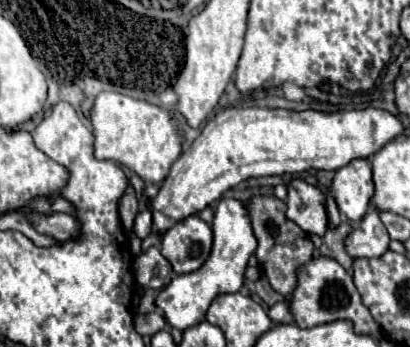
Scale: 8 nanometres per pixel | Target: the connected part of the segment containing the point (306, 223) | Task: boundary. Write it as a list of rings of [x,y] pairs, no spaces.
[[[293,180],[287,194],[287,216],[307,234],[323,236],[327,230],[325,194],[305,180]]]

